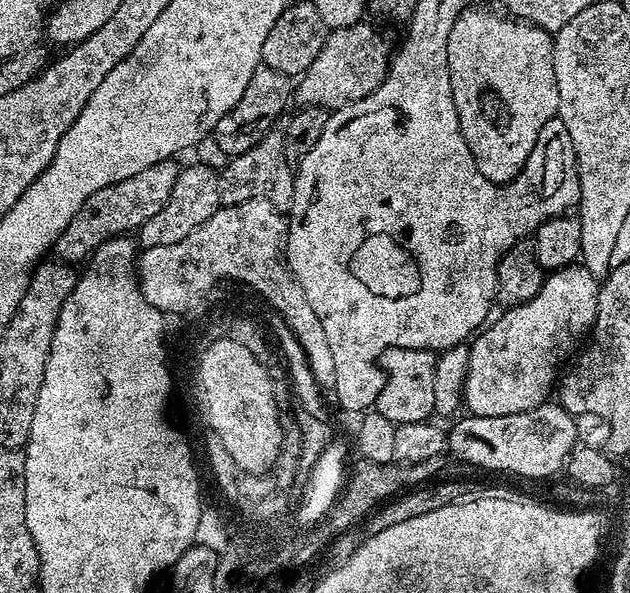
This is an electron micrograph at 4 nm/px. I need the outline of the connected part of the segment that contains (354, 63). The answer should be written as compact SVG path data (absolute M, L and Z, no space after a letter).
M362 20L349 27L337 27L328 33L317 60L309 64L294 87L293 98L300 107L319 106L328 112L340 110L369 96L385 80L393 46L391 50L382 32L374 30L367 22Z

